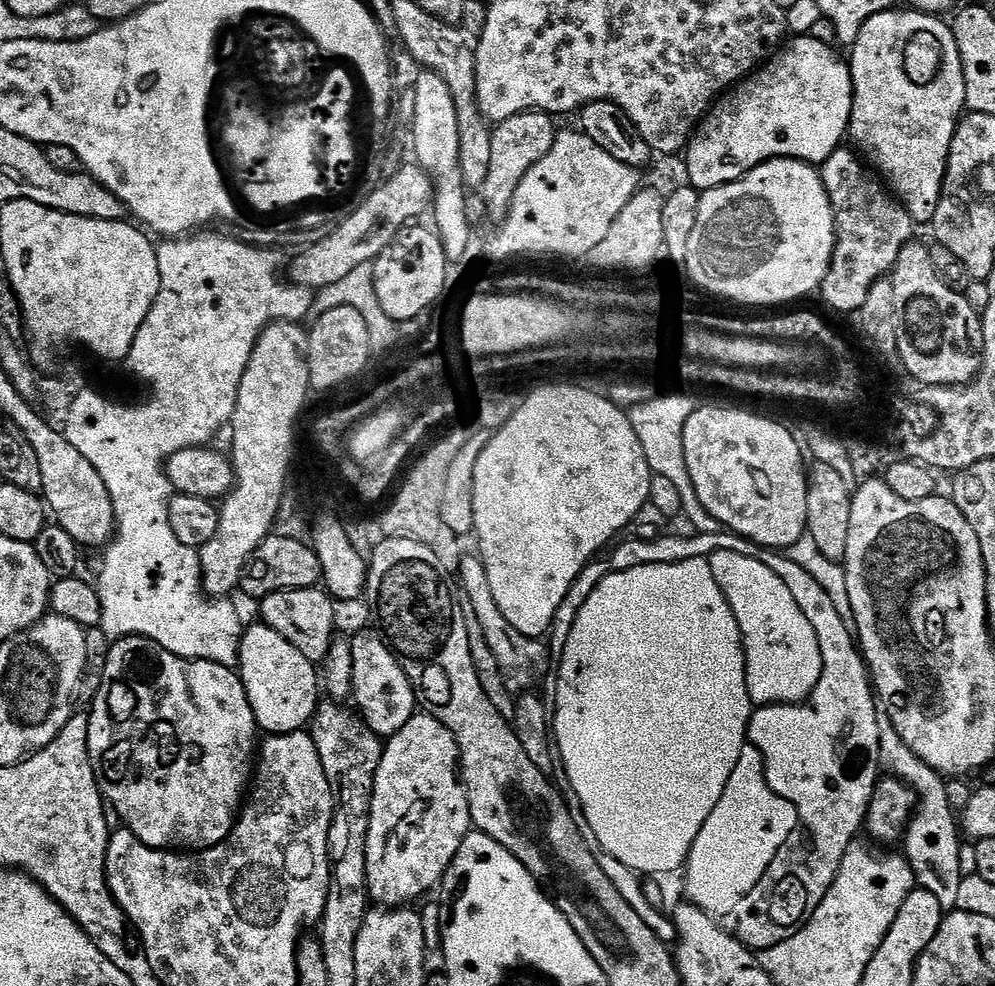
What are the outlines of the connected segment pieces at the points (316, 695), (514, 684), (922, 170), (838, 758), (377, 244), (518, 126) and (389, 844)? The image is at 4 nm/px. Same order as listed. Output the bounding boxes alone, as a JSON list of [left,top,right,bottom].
[[238,622,322,734],[458,554,545,694],[848,10,966,226],[546,532,882,950],[291,162,433,290],[482,110,558,222],[366,714,473,908]]

